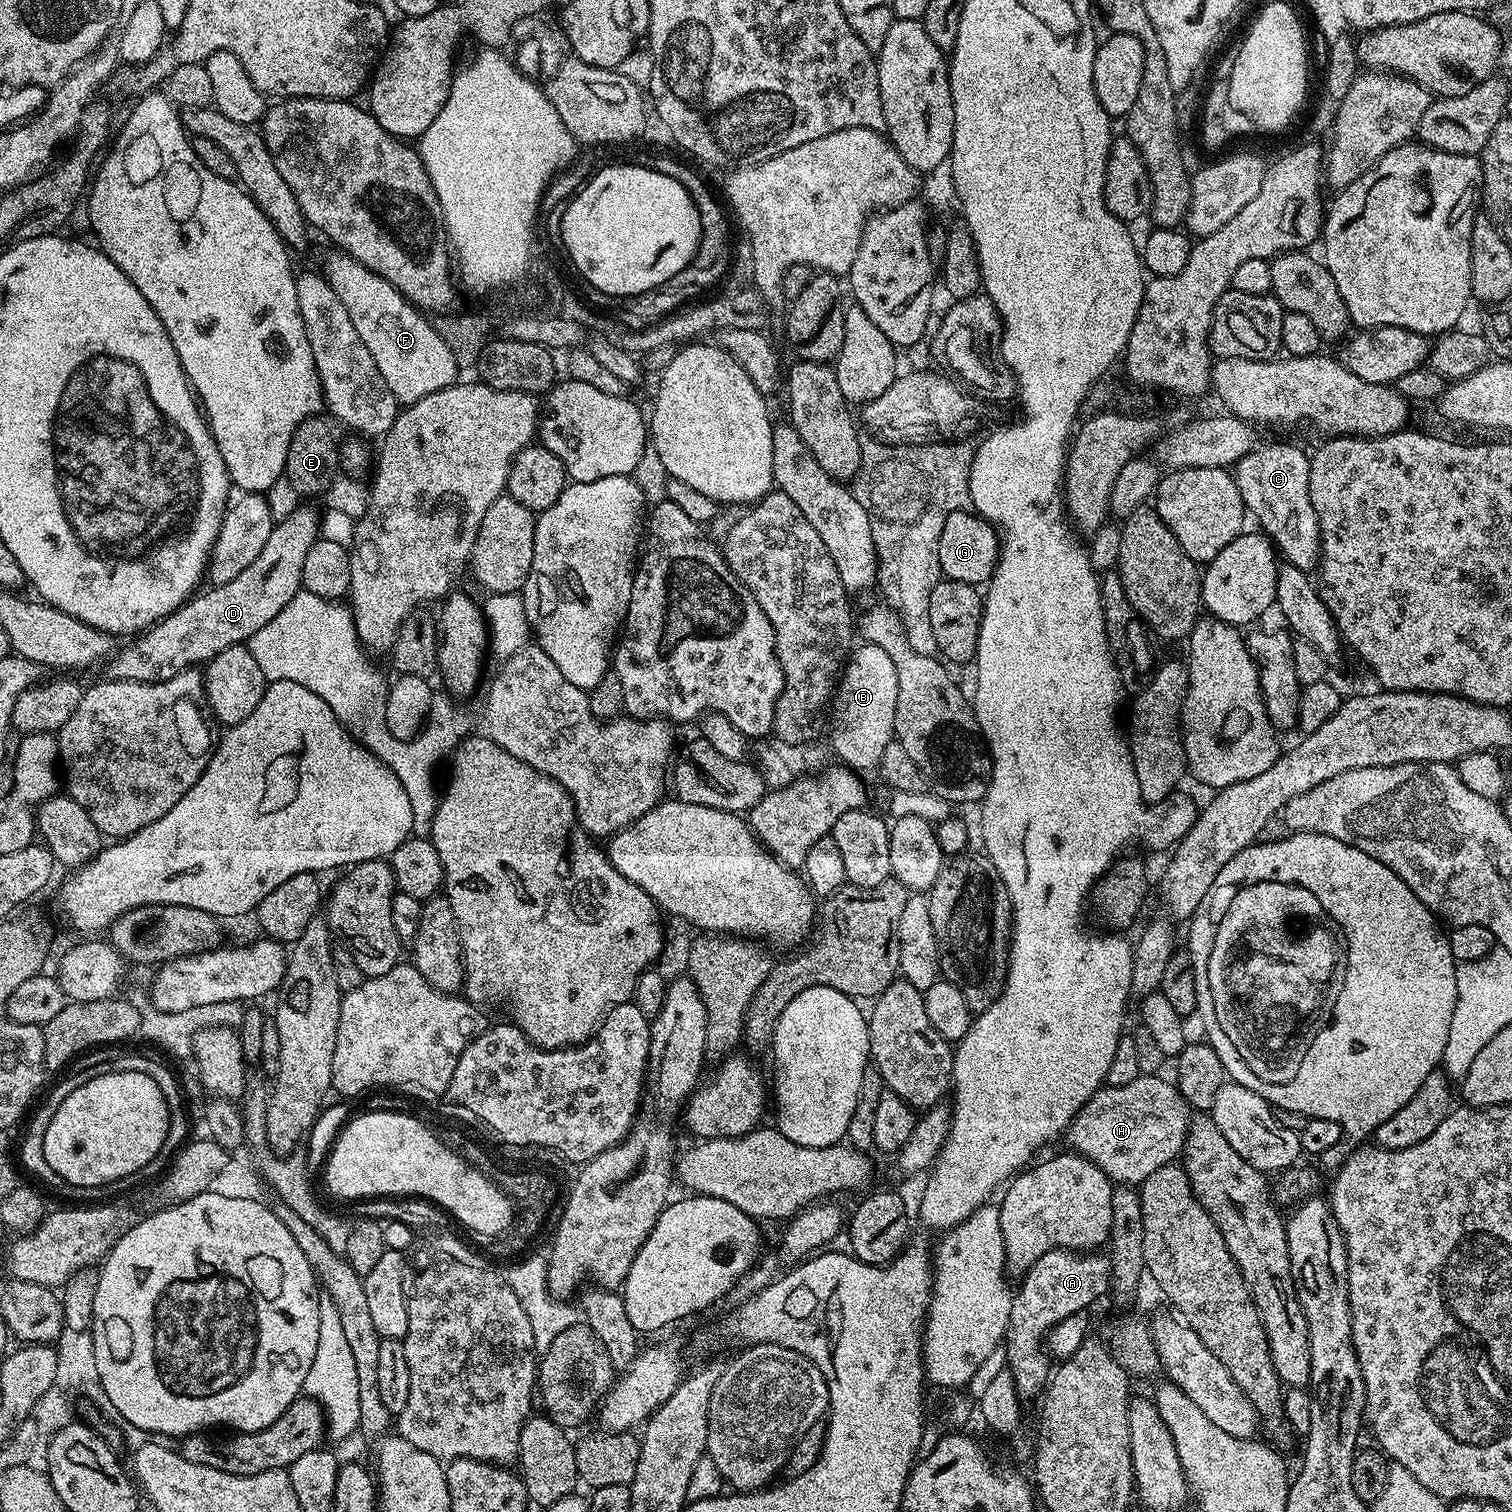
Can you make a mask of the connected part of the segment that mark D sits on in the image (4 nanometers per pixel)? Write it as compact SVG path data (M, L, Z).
M298 508L286 518L275 523L266 538L266 543L252 564L242 570L234 580L228 583L213 585L208 592L201 591L185 601L170 615L141 631L124 649L117 651L107 661L107 675L113 680L130 682L158 682L173 677L182 669L206 664L230 645L245 643L266 626L270 619L276 617L290 600L300 591L302 567L306 562L306 553L319 537L319 513L312 508Z

